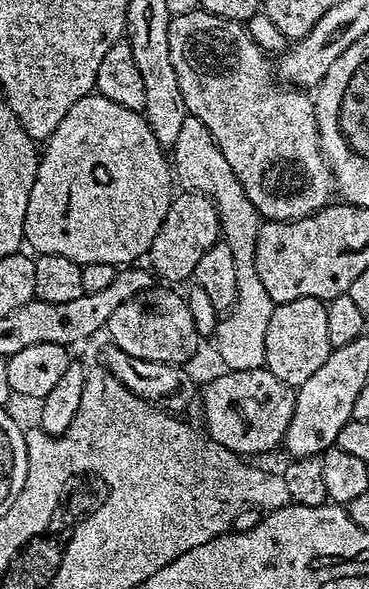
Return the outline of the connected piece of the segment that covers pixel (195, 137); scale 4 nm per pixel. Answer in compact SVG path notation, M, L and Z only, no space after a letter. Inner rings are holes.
M189 114L185 117L173 154L173 175L178 186L180 183L184 192L198 191L215 203L222 242L229 245L237 268L237 297L230 311L218 320L213 343L223 358L224 368L244 371L262 367L265 364L265 329L269 329L269 317L277 304L269 297L269 293L265 293L261 277L257 277L255 246L261 222L260 213L245 195L245 189L241 189L241 181L237 181L237 173L233 173L229 161L225 161L225 153L221 153L209 129L205 129L197 117Z

